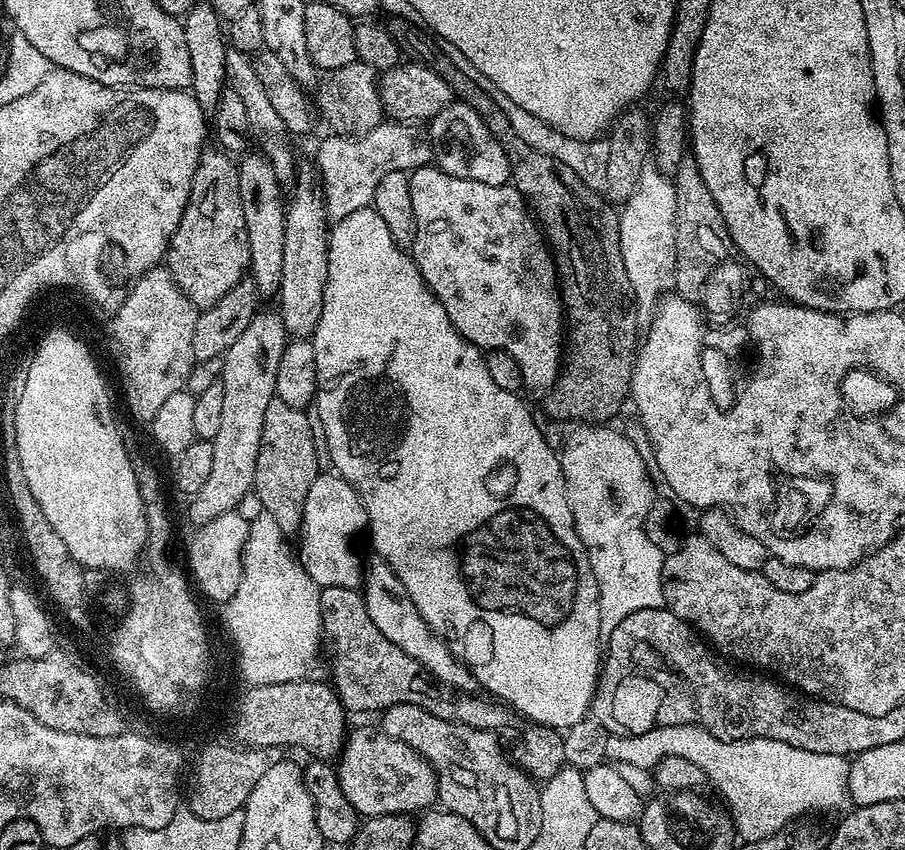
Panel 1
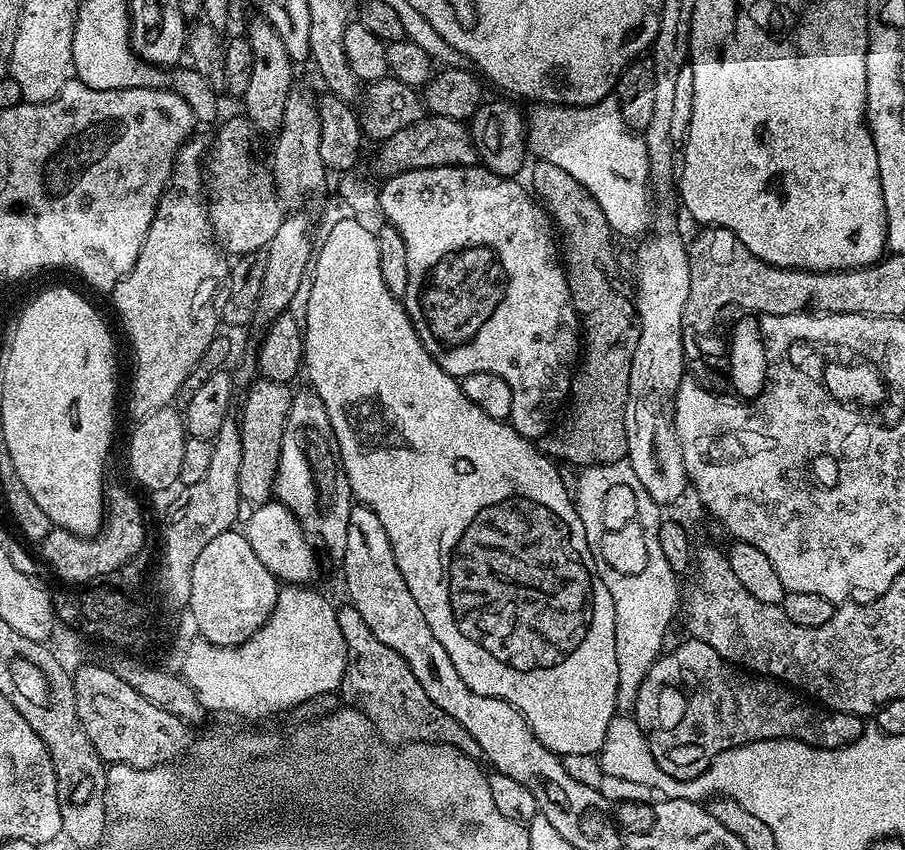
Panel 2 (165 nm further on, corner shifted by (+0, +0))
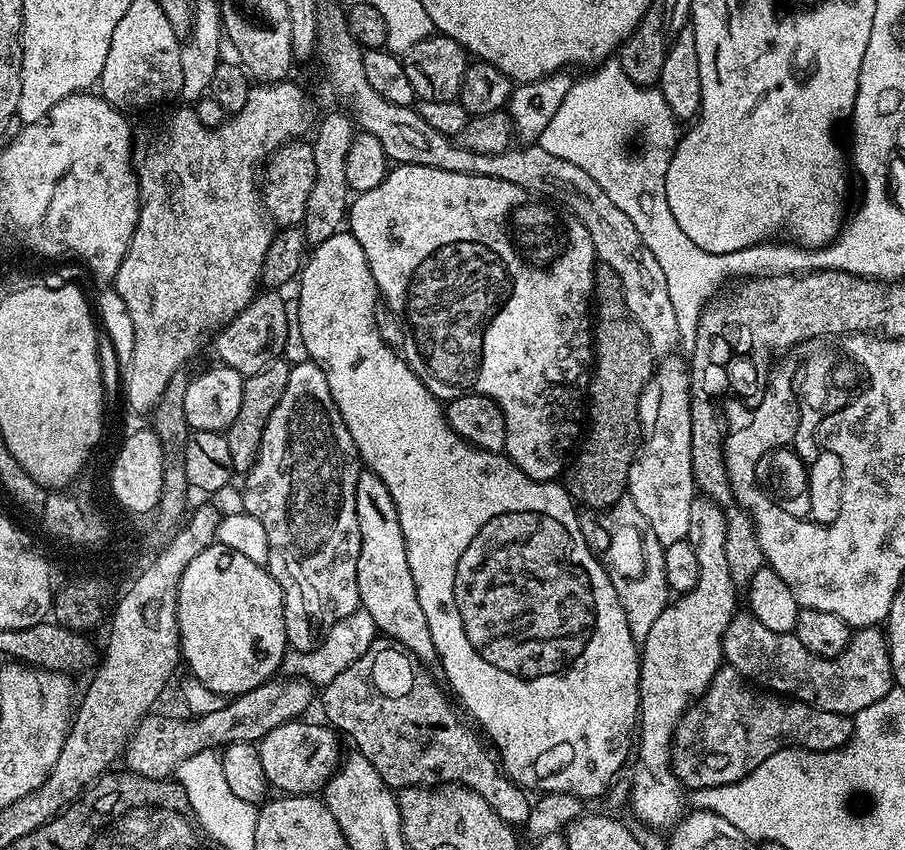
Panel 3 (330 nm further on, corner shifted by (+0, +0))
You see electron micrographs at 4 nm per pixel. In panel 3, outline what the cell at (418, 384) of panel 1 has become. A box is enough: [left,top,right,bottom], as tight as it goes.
[294,232,640,798]

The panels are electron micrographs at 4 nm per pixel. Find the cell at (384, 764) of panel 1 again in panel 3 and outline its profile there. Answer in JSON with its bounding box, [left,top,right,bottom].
[258,719,342,796]

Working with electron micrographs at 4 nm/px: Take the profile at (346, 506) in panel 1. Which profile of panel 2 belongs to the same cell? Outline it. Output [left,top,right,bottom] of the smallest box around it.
[242,498,316,586]

